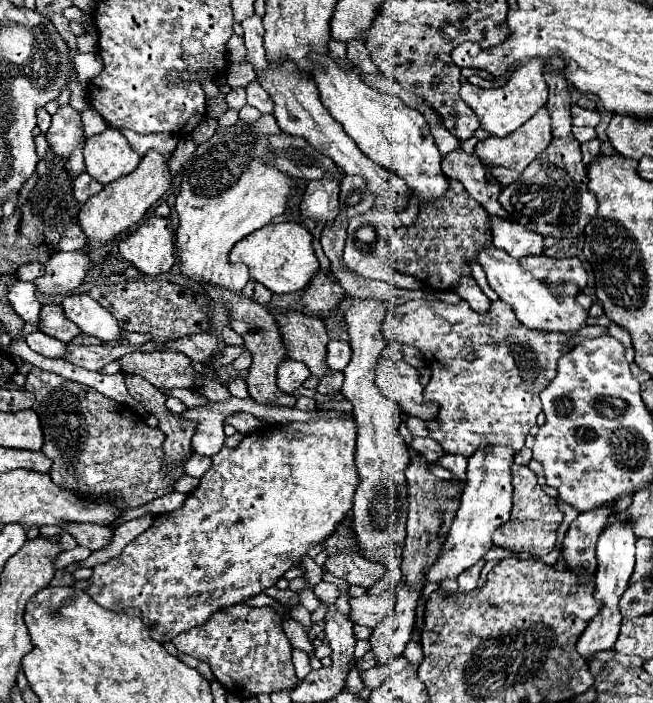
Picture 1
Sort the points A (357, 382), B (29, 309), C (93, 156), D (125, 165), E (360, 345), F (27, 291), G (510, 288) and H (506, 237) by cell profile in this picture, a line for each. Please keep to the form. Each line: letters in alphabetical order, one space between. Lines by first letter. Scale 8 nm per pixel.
A E
B F
C D
G
H

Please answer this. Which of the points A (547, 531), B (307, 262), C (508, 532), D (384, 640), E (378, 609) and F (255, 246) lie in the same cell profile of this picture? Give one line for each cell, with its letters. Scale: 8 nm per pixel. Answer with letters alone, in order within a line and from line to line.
A C
B F
D
E

